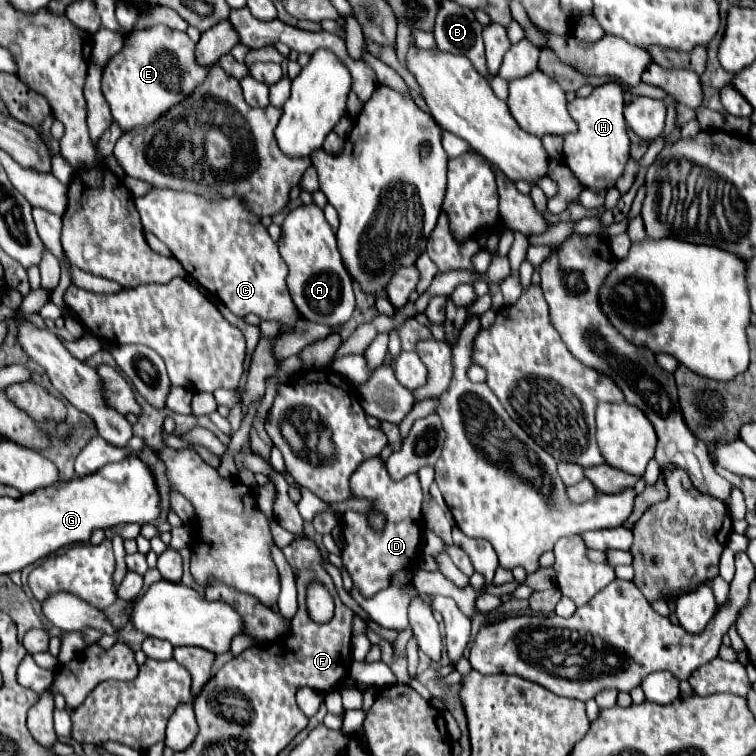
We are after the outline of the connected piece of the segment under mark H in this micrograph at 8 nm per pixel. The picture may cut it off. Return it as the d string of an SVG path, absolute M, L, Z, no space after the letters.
M616 83L600 85L592 91L592 95L576 97L572 103L568 103L568 111L578 125L578 131L564 135L564 163L572 169L584 187L592 191L612 187L630 159L630 139L624 121L622 89Z

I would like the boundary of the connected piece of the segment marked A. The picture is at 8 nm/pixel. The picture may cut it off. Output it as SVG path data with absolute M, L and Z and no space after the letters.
M302 205L290 211L282 223L282 237L278 247L282 259L290 267L286 285L300 315L312 323L328 327L346 323L354 313L352 279L342 265L336 237L324 219L324 211L318 205Z

